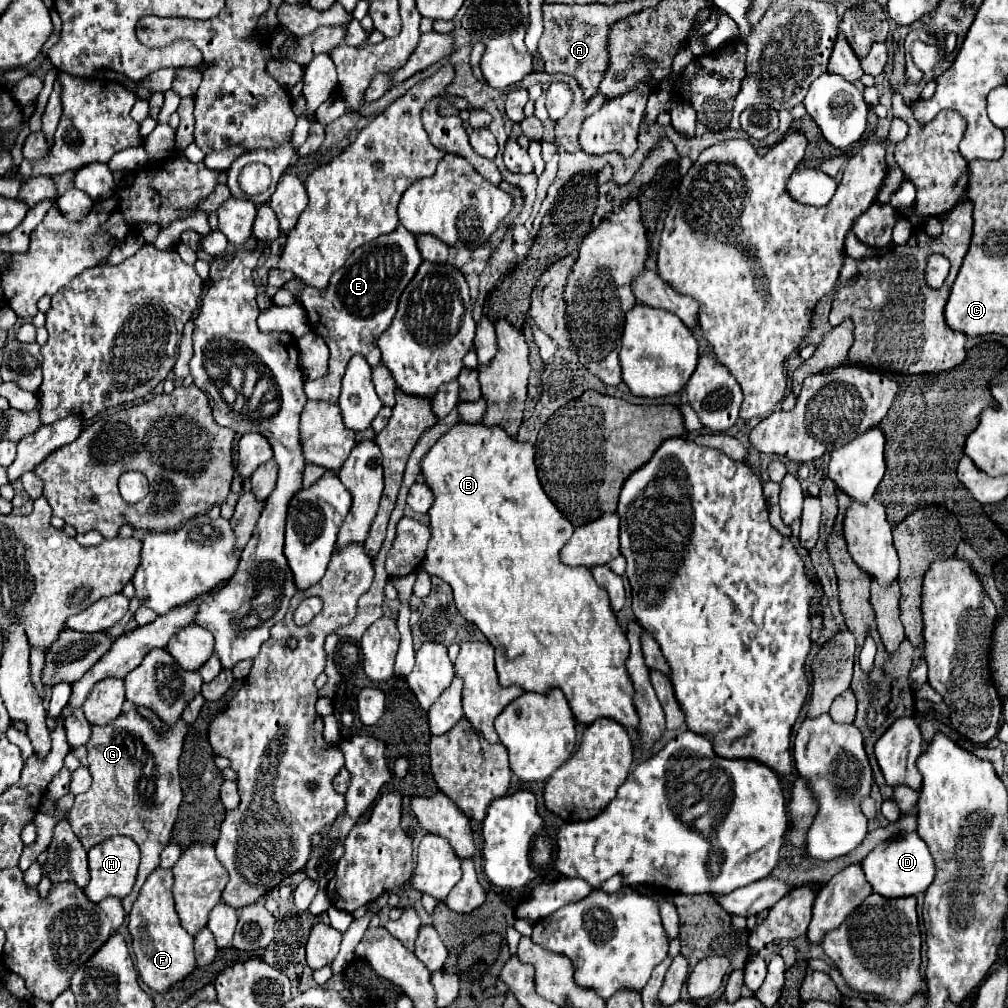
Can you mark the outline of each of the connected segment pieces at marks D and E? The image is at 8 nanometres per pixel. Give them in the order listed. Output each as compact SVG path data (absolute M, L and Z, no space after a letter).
M908 832L904 836L878 844L878 848L874 848L874 852L870 852L862 860L862 868L864 868L866 880L872 884L874 892L880 896L886 896L886 898L916 896L916 894L924 892L934 880L932 854L930 854L926 842L916 832Z
M398 226L394 232L378 236L370 244L358 248L346 264L336 270L330 278L328 288L316 290L306 286L300 294L300 302L308 312L310 328L320 334L330 348L330 372L324 378L304 384L304 392L308 400L326 400L330 404L338 404L340 396L340 380L344 376L346 364L354 354L362 354L370 366L380 362L378 338L390 326L398 298L406 284L416 274L422 256L416 246L416 236L410 236L406 228Z

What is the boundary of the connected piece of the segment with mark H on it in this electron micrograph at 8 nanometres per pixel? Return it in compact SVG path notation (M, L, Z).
M112 836L100 844L96 844L94 848L88 850L88 868L90 868L90 882L84 888L86 896L92 902L100 902L106 896L118 896L124 898L126 894L130 894L134 880L136 880L136 870L138 870L138 862L140 862L140 852L134 840L126 838L126 836Z

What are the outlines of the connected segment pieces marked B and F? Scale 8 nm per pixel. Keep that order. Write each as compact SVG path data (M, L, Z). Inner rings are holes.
M458 422L454 424L444 436L438 438L438 442L428 450L428 454L420 460L420 470L424 476L424 482L428 484L428 488L434 492L434 504L430 506L428 514L430 514L430 544L428 544L428 552L424 558L424 568L428 574L436 574L440 576L444 582L450 584L452 592L454 592L454 602L456 608L460 610L460 614L476 624L482 634L490 640L490 644L496 650L496 670L500 676L500 684L504 688L508 686L520 686L526 692L546 692L548 688L556 686L564 692L572 714L578 722L582 724L592 724L598 718L612 718L616 722L620 722L626 728L636 728L638 726L638 714L634 712L634 704L632 704L632 682L630 676L626 672L624 660L628 658L628 640L624 636L624 632L620 630L618 622L616 622L616 614L610 608L608 596L604 588L598 588L598 584L594 582L594 578L590 576L590 570L586 566L566 566L560 562L558 554L560 548L570 540L574 526L570 524L570 520L552 504L552 500L544 494L540 480L538 480L538 472L536 472L536 464L534 464L534 446L526 440L518 440L514 436L510 436L504 428L498 426L484 426L484 424L468 424L468 422Z
M156 868L144 882L130 914L128 930L132 934L132 950L136 954L138 974L146 986L156 992L166 992L174 982L186 978L194 966L194 938L182 928L172 900L172 870Z

